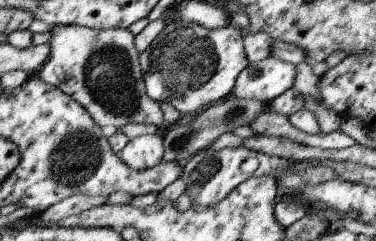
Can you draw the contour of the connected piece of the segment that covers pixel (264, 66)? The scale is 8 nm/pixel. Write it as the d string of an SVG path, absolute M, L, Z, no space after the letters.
M267 57L259 63L249 63L235 81L233 97L255 99L263 105L271 103L283 91L293 89L295 65L285 63L277 57Z

